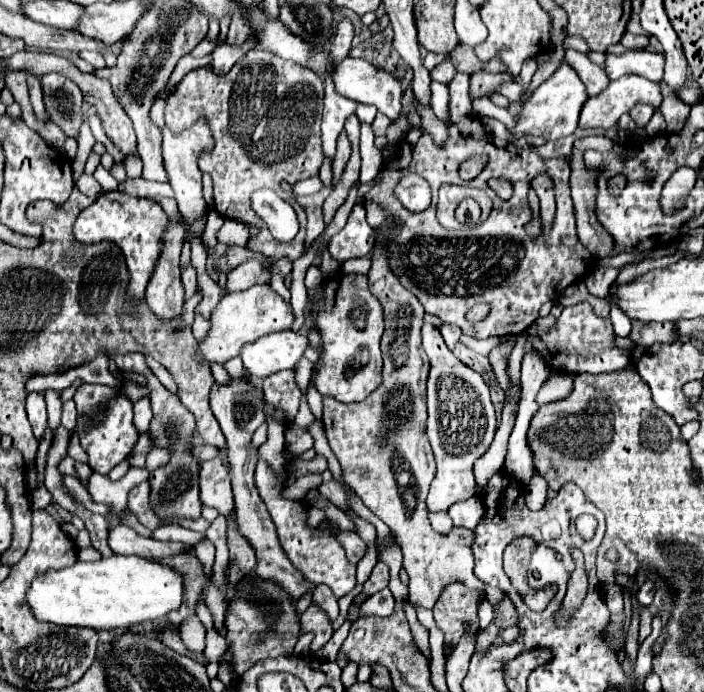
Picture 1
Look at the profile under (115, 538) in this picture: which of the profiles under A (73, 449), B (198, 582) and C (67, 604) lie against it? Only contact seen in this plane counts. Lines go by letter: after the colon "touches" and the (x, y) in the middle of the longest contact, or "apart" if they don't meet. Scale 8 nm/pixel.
A: apart
B: touches (172, 555)
C: touches (134, 555)

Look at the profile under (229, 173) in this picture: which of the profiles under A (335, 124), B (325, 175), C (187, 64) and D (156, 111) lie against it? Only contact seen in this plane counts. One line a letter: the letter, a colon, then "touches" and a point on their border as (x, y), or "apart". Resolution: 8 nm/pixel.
A: touches (321, 118)
B: touches (321, 165)
C: touches (193, 69)
D: touches (164, 112)

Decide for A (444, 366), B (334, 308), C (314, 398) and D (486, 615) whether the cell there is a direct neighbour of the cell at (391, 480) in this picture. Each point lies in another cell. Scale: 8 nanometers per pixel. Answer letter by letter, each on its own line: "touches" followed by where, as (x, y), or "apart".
A: touches (426, 416)
B: touches (380, 351)
C: touches (322, 408)
D: touches (489, 602)

